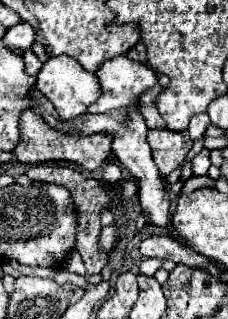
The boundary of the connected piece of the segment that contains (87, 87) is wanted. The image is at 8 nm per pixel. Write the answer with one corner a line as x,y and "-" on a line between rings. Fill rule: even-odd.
65,55
49,57
43,63
43,67
41,67
39,75
37,75
35,87
43,93
43,97
47,97
53,103
55,111
59,113
59,117
63,121
69,121
69,119
75,119
75,117
83,115
83,113
87,113
87,107
91,103
95,103
99,99
99,95
101,95
97,77
93,73
85,71
83,67
79,67
79,63
75,59
65,57

